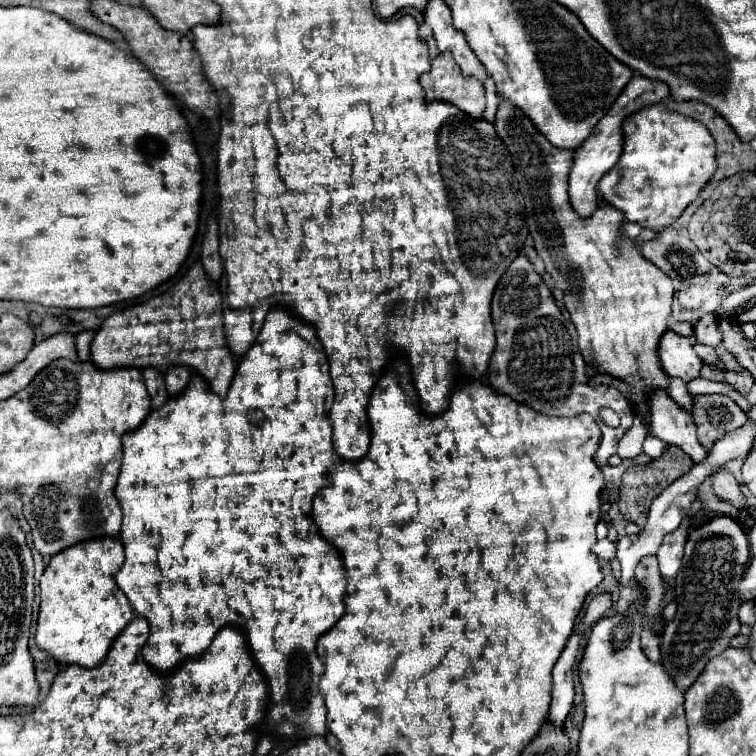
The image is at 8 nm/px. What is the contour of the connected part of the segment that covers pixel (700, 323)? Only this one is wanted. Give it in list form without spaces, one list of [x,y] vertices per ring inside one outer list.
[[[707,313],[693,323],[693,337],[701,345],[711,345],[711,347],[721,345],[721,333],[717,329],[717,321],[713,313]]]

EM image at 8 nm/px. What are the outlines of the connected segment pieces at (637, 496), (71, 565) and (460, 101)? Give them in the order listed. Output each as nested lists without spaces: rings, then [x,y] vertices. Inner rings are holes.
[[[669,447],[669,451],[665,451],[663,457],[651,461],[649,465],[637,465],[625,471],[623,475],[623,483],[619,487],[619,509],[623,513],[623,517],[639,527],[645,527],[647,521],[647,513],[649,513],[649,505],[651,501],[663,491],[667,489],[675,479],[679,479],[683,473],[687,473],[693,467],[693,461],[675,447]]]
[[[117,537],[77,543],[51,557],[39,583],[39,617],[35,643],[57,663],[95,667],[107,655],[115,637],[133,621],[129,599],[119,591],[115,573],[123,565],[123,545]]]
[[[449,51],[437,55],[431,61],[431,71],[421,75],[421,85],[429,103],[451,103],[475,119],[481,119],[485,111],[483,85],[477,79],[465,79]]]

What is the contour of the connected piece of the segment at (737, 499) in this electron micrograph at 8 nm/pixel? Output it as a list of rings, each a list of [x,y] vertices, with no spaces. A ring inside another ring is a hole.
[[[719,467],[719,471],[715,471],[715,475],[711,475],[711,481],[713,481],[713,491],[719,497],[729,499],[737,507],[745,507],[745,499],[739,491],[739,485],[737,485],[735,477],[725,467]]]

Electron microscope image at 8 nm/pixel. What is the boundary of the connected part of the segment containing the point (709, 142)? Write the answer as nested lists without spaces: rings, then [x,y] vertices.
[[[663,103],[649,105],[623,119],[623,153],[615,167],[599,181],[597,195],[607,205],[619,209],[625,215],[625,221],[639,223],[641,227],[649,227],[655,233],[661,233],[671,223],[675,223],[683,211],[699,197],[701,189],[711,181],[715,169],[715,139],[703,123],[669,111]]]

